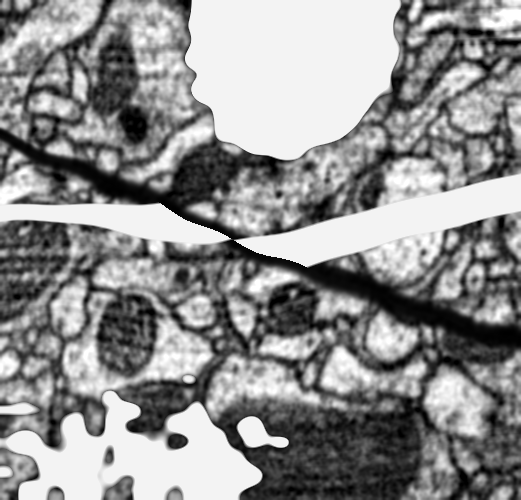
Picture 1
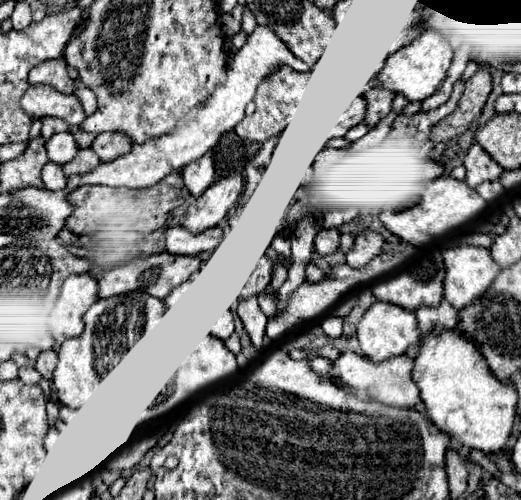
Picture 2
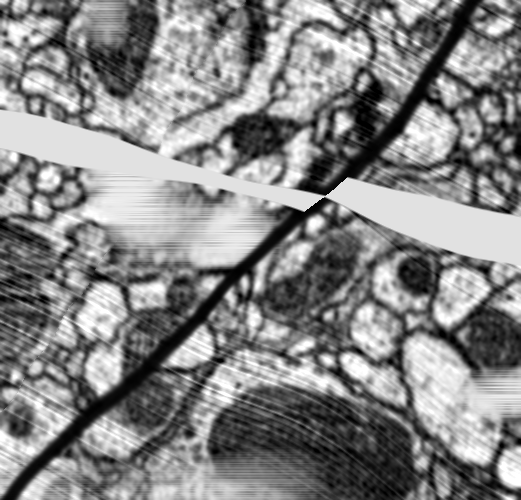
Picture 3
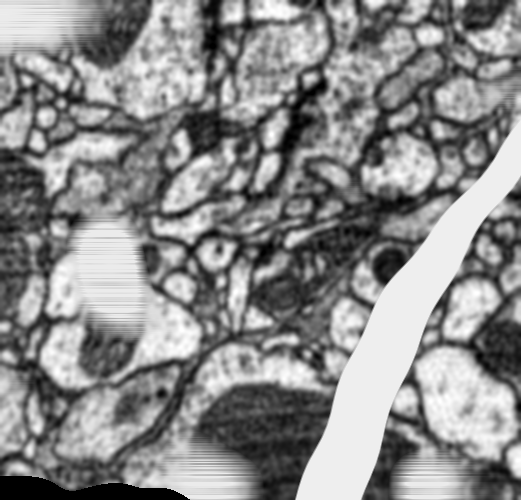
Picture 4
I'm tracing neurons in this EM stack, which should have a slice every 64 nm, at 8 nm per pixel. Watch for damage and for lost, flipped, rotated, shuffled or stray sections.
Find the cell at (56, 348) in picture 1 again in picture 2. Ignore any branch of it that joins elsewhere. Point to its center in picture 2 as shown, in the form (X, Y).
(47, 362)

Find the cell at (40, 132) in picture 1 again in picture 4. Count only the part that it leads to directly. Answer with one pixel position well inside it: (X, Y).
(43, 95)

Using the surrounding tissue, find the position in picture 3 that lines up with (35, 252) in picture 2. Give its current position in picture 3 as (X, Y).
(30, 285)

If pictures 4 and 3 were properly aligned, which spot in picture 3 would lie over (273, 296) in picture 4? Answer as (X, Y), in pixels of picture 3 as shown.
(290, 300)

